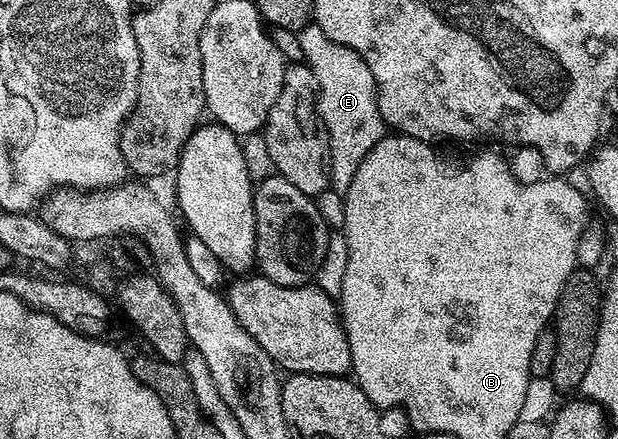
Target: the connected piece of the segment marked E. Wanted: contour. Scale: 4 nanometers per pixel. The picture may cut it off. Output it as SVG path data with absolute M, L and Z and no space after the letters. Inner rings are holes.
M311 23L297 34L299 47L303 47L303 58L319 83L319 91L325 89L325 111L321 120L329 117L328 125L337 129L337 137L341 141L373 141L381 142L386 136L387 126L377 106L377 97L369 97L369 74L367 63L355 50L343 43L335 43L327 35L327 31ZM369 125L373 125L373 133L369 133Z

